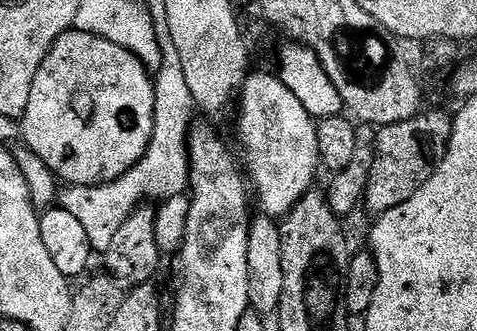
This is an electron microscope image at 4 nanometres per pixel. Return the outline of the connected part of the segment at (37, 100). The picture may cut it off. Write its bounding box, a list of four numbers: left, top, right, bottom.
[20,28,155,186]

